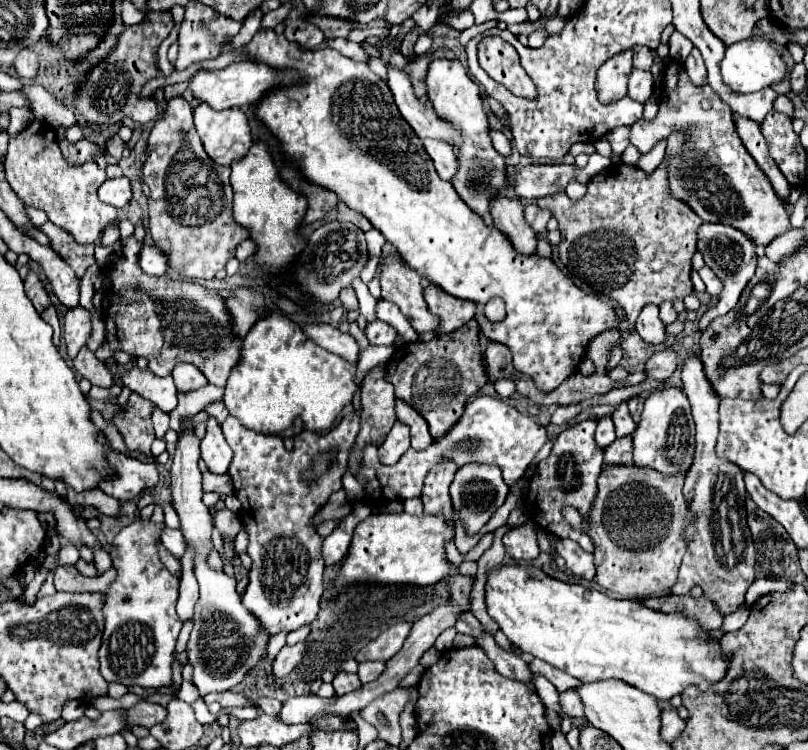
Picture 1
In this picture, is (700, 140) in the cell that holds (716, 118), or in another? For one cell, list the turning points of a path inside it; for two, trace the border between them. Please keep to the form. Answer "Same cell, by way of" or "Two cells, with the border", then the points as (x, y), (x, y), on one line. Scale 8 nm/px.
Same cell, by way of (702, 123)

